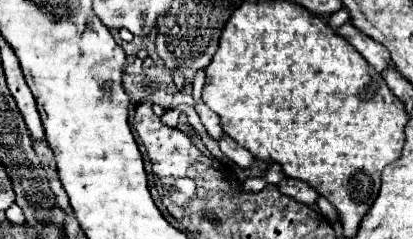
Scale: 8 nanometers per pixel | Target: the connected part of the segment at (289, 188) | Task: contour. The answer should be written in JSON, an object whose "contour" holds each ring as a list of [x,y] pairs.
{"contour":[[[286,178],[280,186],[280,192],[286,192],[290,198],[296,198],[298,202],[306,202],[310,206],[316,206],[320,194],[310,188],[306,182],[300,182],[300,180],[294,180],[294,178]]]}

